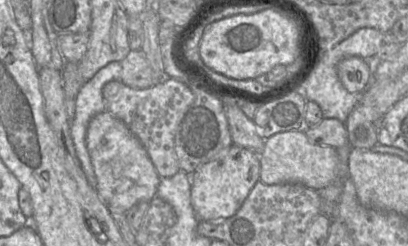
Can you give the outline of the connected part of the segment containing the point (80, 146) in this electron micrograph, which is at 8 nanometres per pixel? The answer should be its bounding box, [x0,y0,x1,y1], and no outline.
[70,62,121,189]

